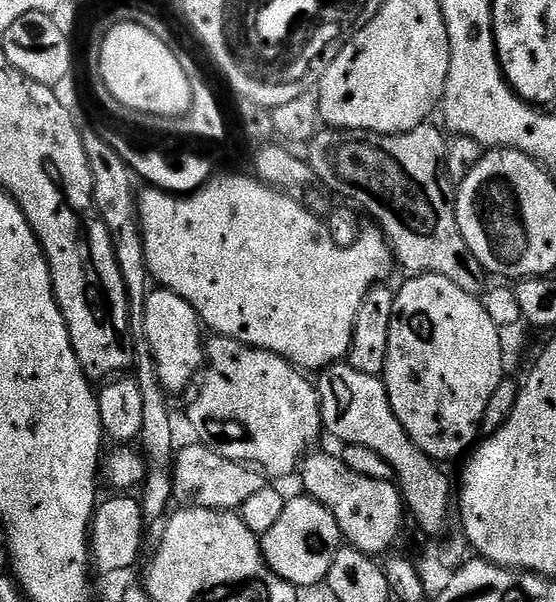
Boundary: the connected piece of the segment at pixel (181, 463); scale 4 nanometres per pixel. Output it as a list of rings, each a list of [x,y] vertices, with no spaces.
[[[201,442],[182,447],[177,451],[174,459],[177,473],[175,495],[184,500],[195,500],[202,507],[212,509],[236,510],[247,497],[254,496],[266,484],[265,475],[255,467],[245,463],[226,460]]]

